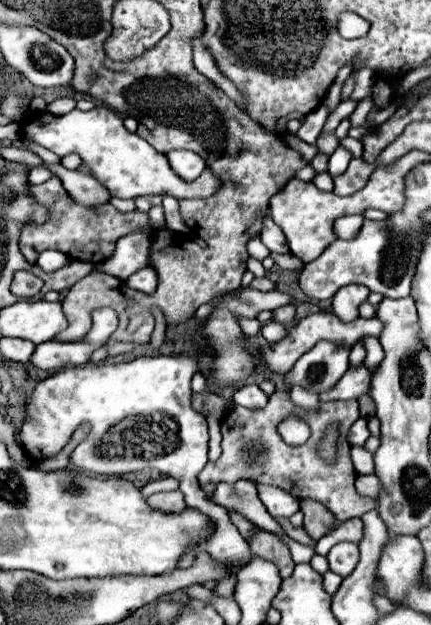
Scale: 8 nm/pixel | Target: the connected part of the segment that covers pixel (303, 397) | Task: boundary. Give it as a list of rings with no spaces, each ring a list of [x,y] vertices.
[[[293,386],[289,390],[289,396],[291,396],[291,402],[303,410],[315,410],[319,406],[319,396],[317,394],[311,394],[307,392],[305,388],[301,386]]]

